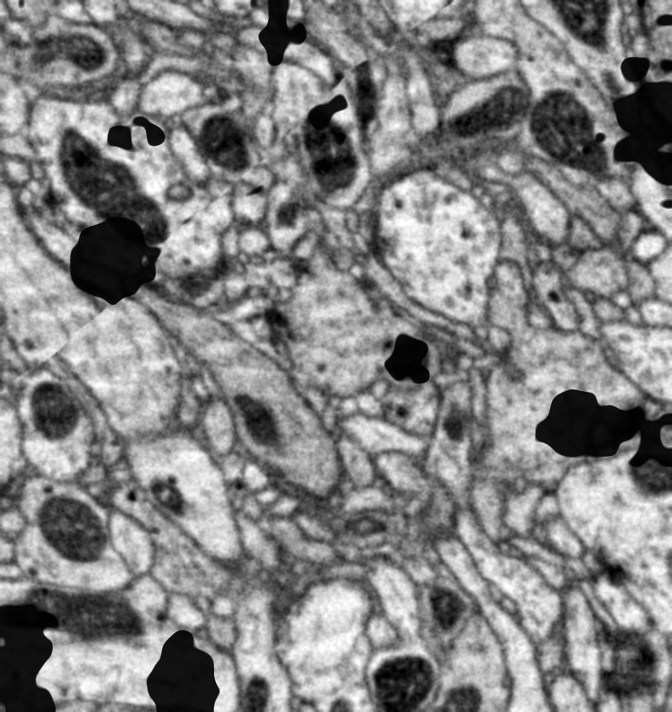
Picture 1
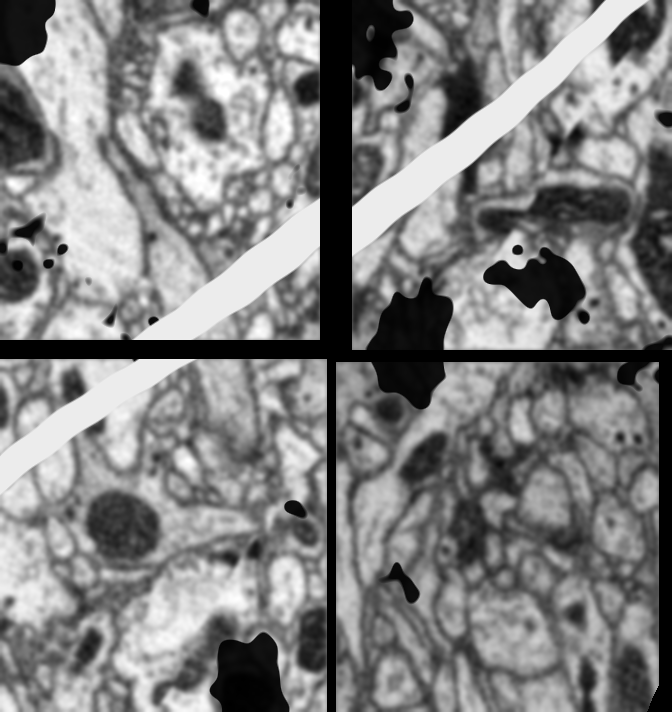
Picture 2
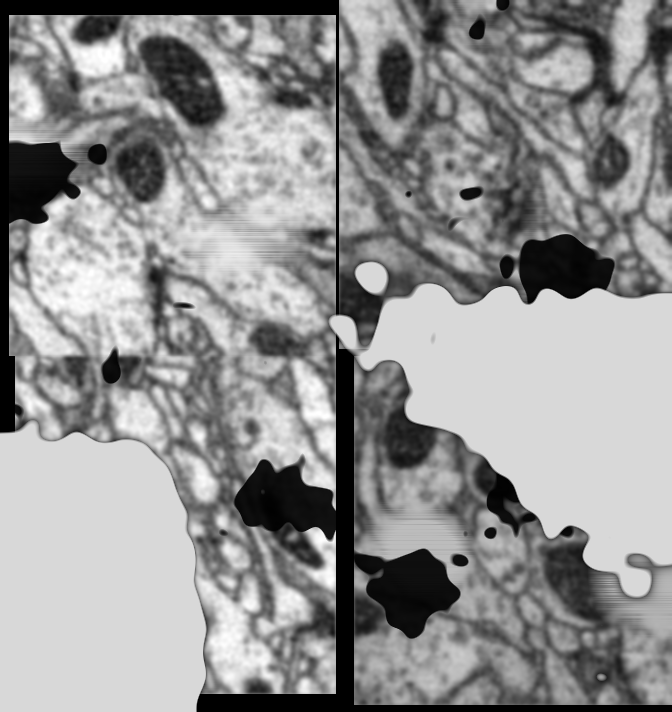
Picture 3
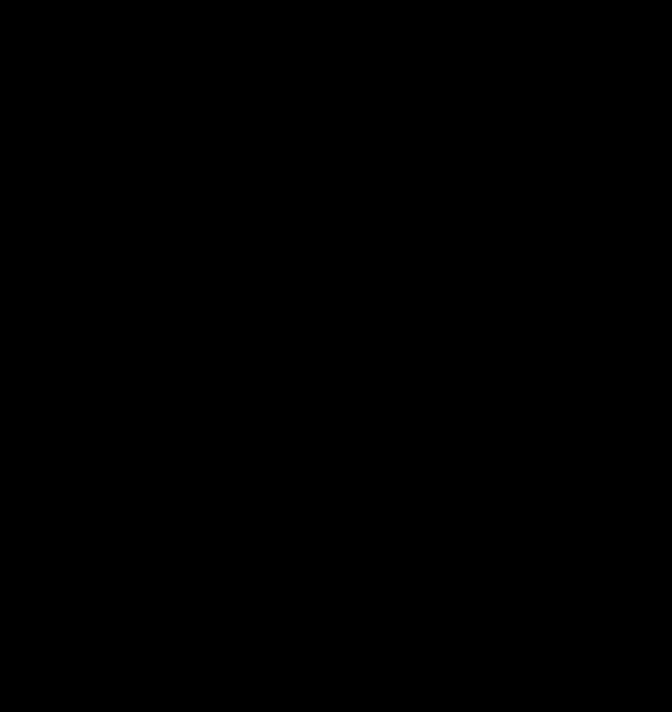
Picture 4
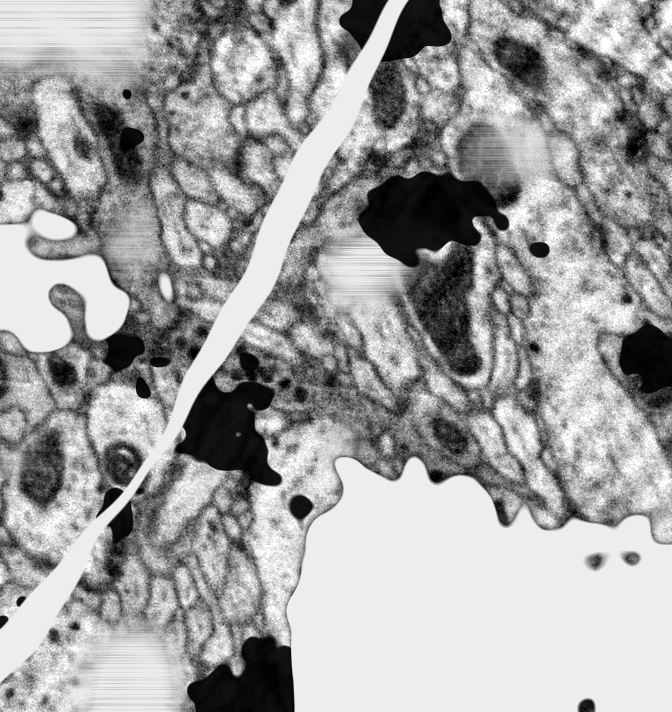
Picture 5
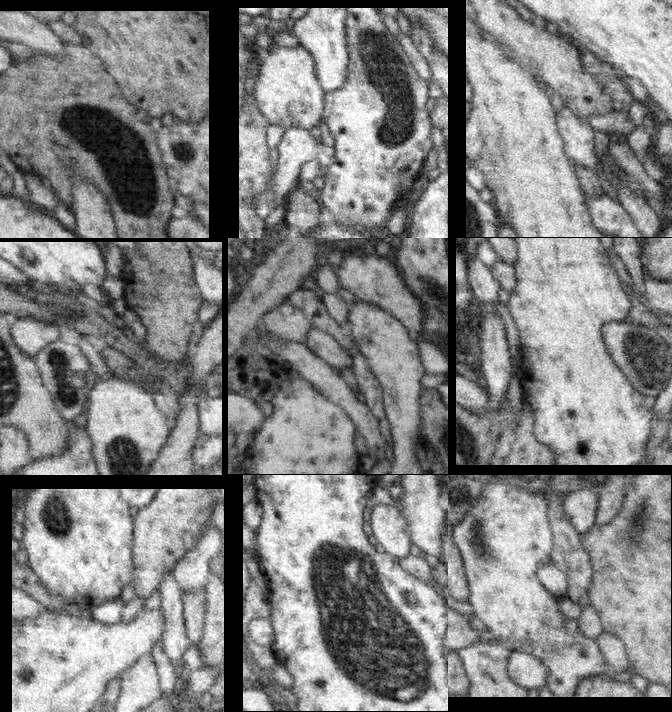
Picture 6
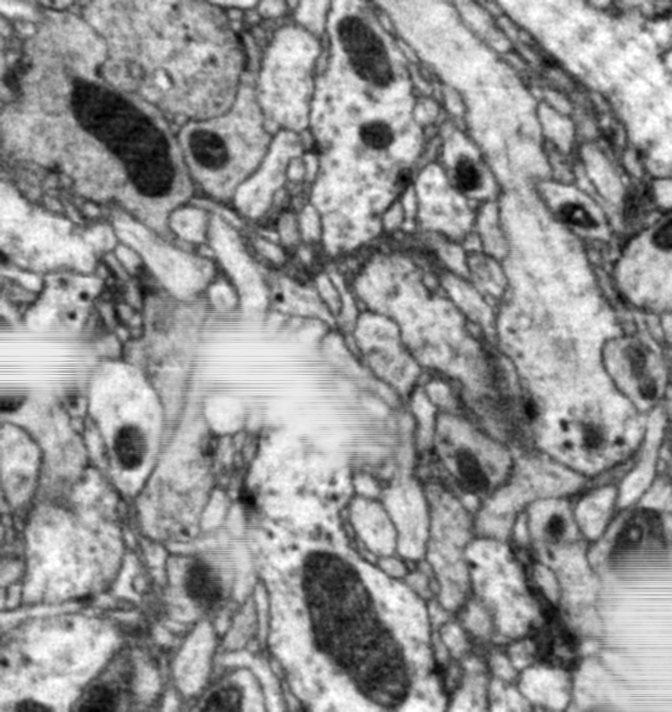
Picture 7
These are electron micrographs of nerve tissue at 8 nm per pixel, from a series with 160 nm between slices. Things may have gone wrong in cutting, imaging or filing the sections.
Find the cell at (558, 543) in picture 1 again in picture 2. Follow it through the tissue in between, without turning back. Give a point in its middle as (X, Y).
(451, 608)

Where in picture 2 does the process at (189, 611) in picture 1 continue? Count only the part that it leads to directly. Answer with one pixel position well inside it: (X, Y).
(61, 540)

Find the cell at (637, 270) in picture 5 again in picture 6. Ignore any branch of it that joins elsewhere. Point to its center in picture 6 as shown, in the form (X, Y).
(662, 295)

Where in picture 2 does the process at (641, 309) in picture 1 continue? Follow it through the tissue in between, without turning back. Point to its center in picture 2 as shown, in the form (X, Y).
(646, 491)

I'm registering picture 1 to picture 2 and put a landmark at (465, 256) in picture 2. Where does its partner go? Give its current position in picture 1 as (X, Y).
(390, 189)

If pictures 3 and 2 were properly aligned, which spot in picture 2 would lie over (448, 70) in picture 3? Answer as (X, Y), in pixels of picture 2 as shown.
(238, 9)

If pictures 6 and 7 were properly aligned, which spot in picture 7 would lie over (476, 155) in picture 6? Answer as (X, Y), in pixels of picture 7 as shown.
(458, 156)

